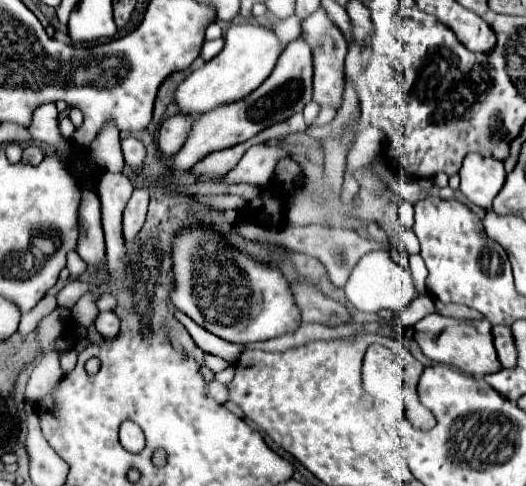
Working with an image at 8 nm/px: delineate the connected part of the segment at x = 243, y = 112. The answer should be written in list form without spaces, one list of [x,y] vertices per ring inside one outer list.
[[[295,39],[279,55],[275,71],[271,71],[269,79],[259,85],[259,91],[247,95],[243,103],[231,103],[231,107],[217,107],[215,111],[209,111],[207,115],[195,119],[183,147],[173,155],[171,167],[175,171],[189,171],[205,155],[243,143],[265,127],[283,121],[297,111],[303,111],[303,107],[311,101],[311,77],[311,51],[307,49],[307,43],[303,39]]]

